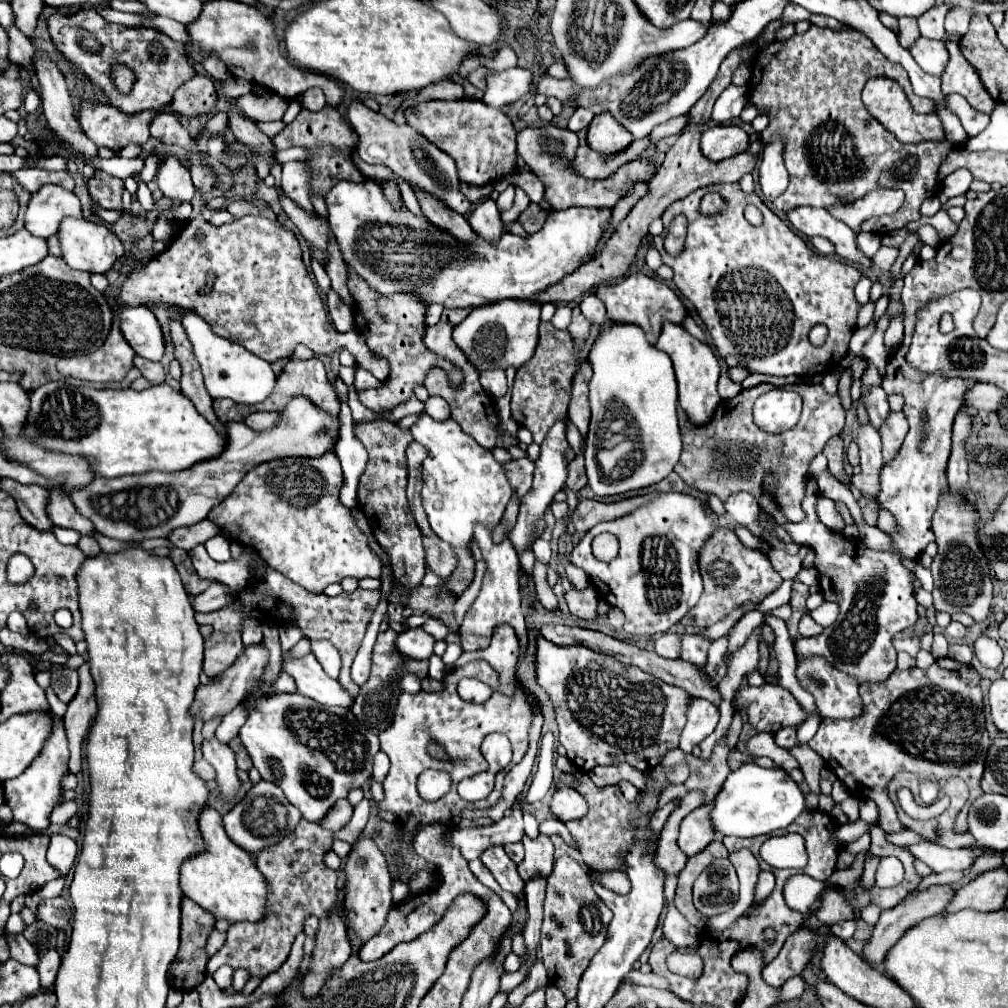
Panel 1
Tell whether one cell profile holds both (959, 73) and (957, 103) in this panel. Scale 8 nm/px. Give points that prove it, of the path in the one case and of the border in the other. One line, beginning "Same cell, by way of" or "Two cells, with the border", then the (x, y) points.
Two cells, with the border (946, 96), (951, 94), (960, 94), (974, 109), (976, 109), (976, 111), (988, 113)

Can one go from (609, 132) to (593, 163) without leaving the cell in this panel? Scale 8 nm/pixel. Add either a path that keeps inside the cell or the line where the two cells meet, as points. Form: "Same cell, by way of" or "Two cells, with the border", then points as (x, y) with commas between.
Two cells, with the border (586, 143), (588, 147), (597, 151), (603, 158), (608, 158), (616, 153), (620, 153), (620, 151), (625, 151), (625, 148), (628, 148), (633, 140)

